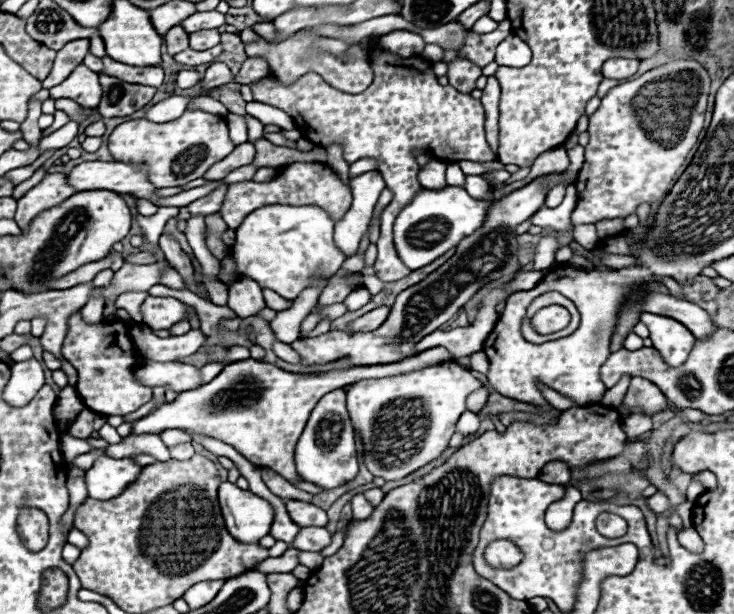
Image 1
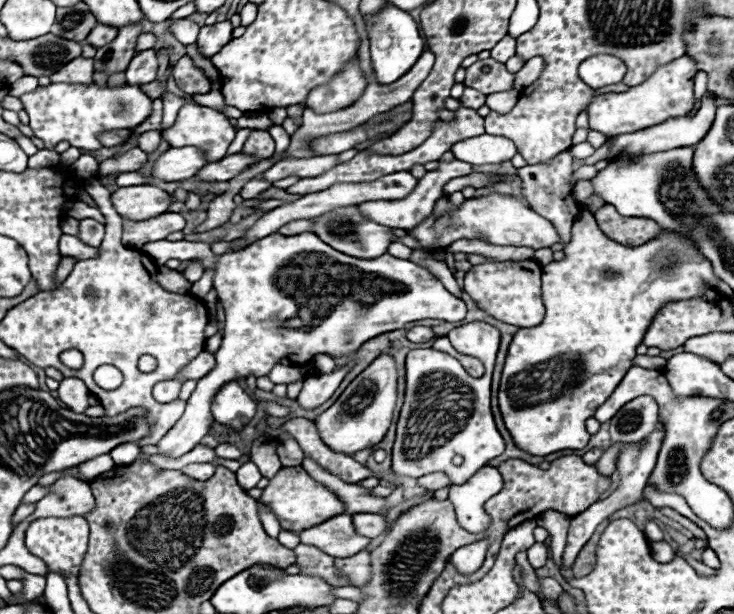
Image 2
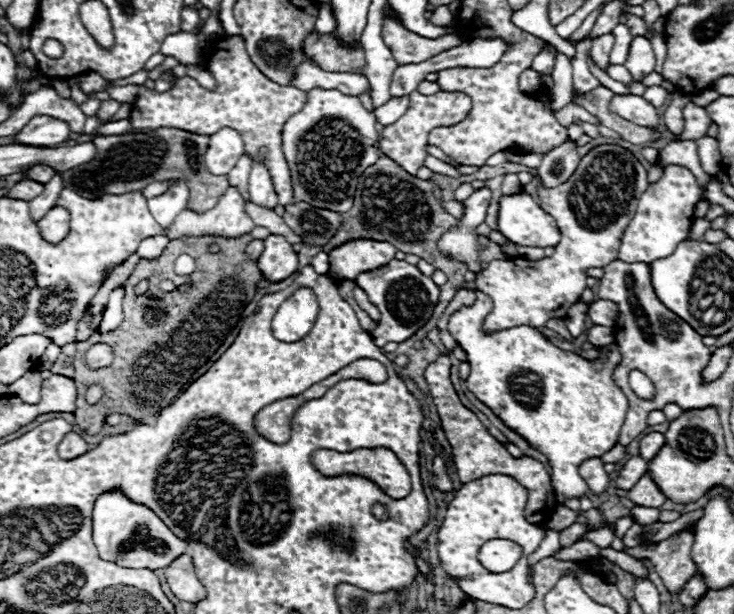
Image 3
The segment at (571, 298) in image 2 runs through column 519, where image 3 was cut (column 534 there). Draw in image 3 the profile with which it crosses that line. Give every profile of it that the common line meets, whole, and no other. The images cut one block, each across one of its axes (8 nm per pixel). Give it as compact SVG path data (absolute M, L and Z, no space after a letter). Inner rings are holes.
M476 292L476 302L462 312L454 312L448 320L450 334L468 356L468 390L550 460L550 484L560 498L558 502L586 496L588 486L580 478L578 466L618 444L628 410L628 398L612 382L612 370L620 362L616 344L602 348L602 356L592 362L552 346L530 326L484 334L482 326L490 310L492 300Z

